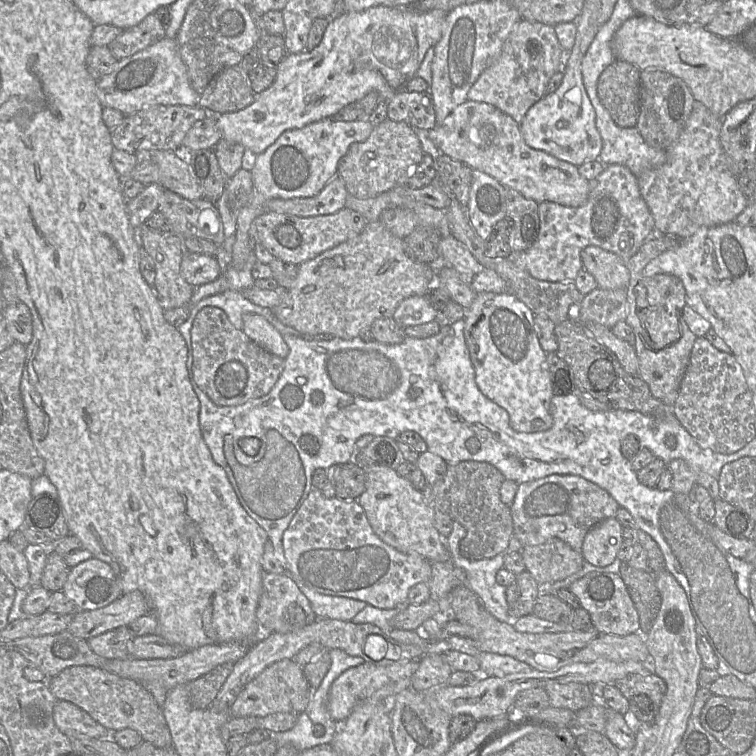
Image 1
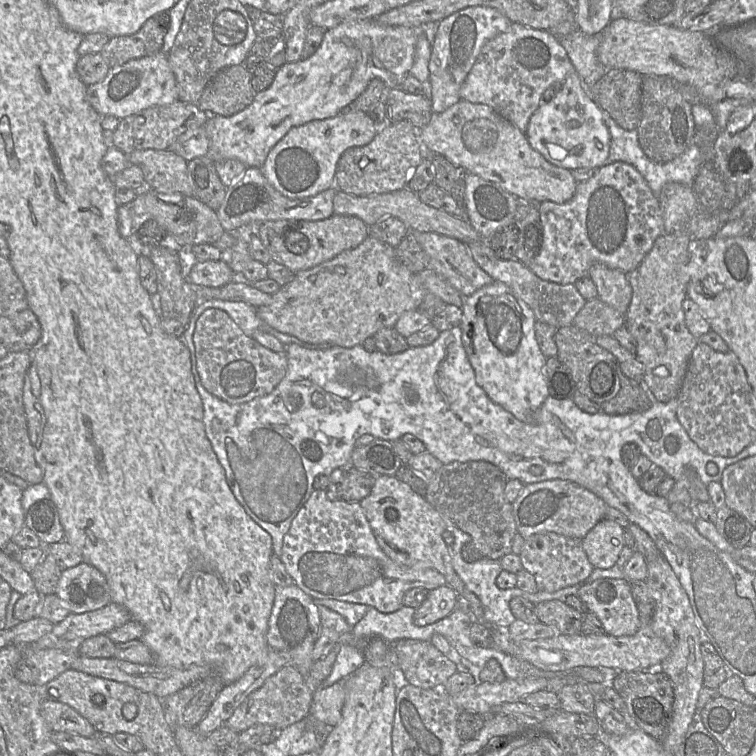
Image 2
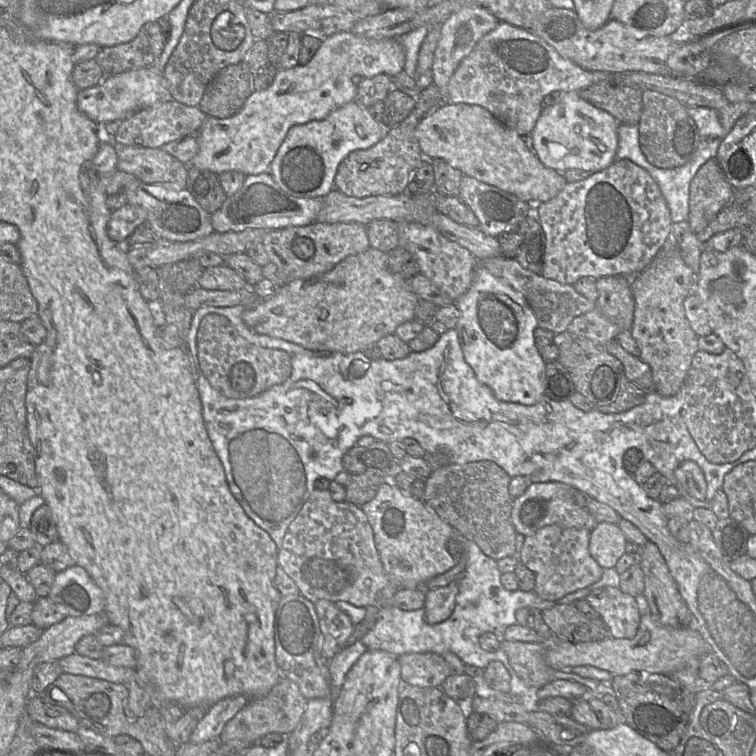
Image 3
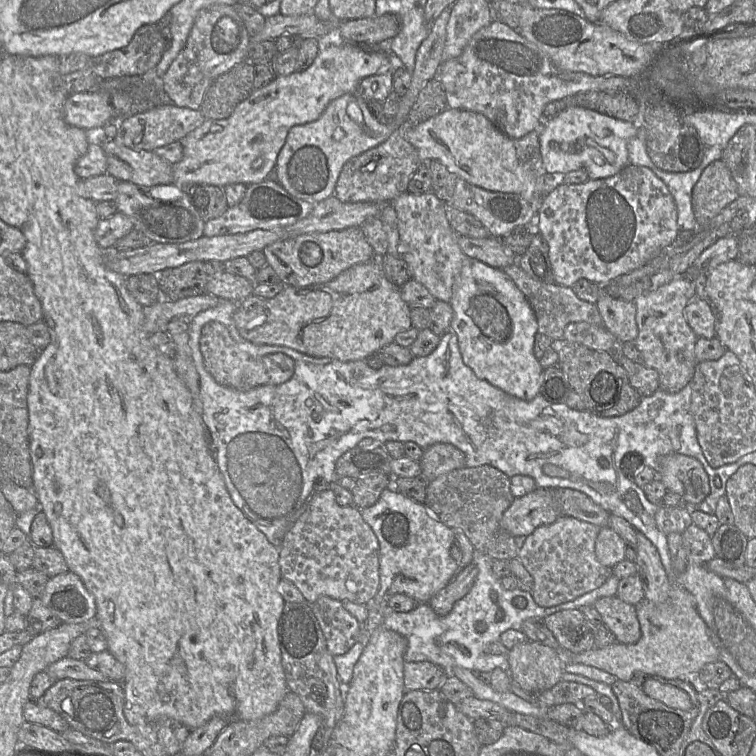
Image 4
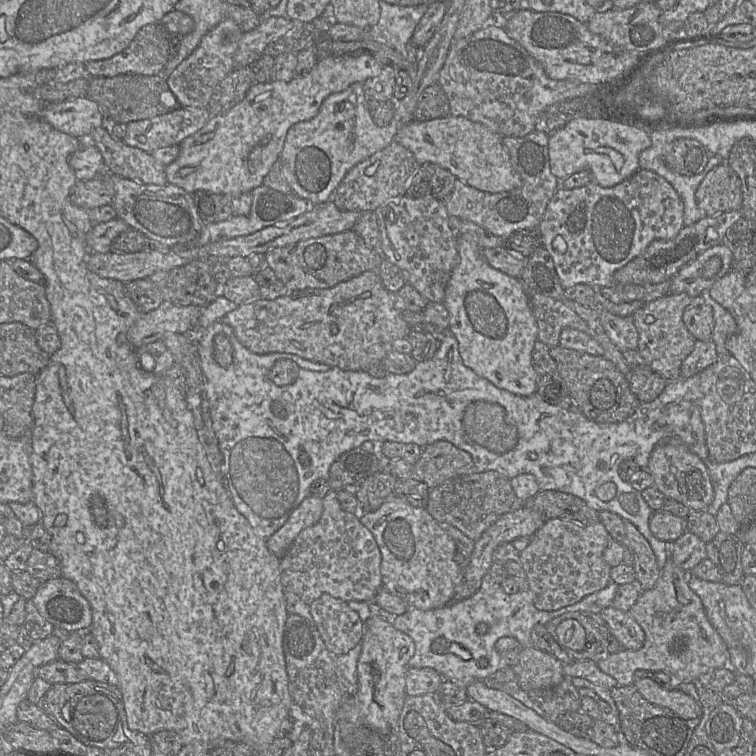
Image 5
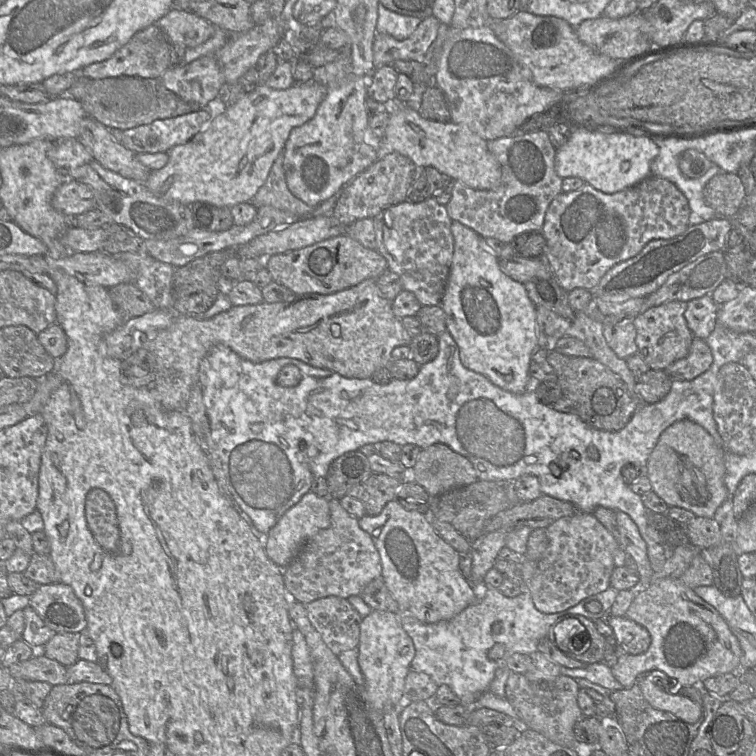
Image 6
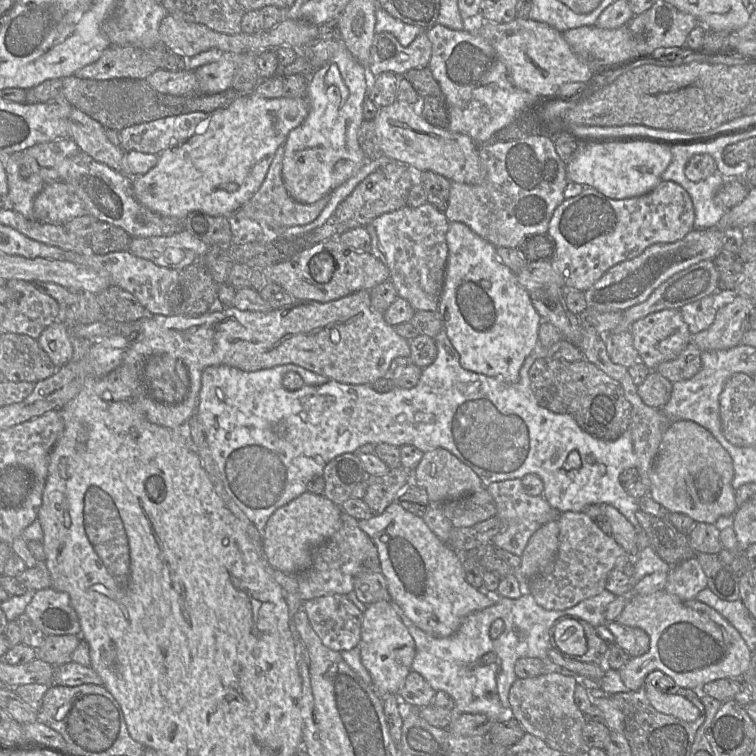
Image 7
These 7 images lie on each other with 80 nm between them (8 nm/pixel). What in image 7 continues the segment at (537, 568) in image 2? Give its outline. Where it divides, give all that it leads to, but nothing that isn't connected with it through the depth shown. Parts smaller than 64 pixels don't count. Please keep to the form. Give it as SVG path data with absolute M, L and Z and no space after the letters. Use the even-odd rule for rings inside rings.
M564 512L557 519L559 548L553 566L527 582L527 589L536 603L545 610L559 611L600 594L605 589L608 574L615 568L618 558L626 555L611 535L606 535L583 512Z

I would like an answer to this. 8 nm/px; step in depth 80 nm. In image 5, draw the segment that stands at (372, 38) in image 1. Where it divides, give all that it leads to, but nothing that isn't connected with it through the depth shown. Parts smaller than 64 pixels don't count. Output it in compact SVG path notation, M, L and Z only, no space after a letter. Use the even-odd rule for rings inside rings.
M370 54L326 57L319 59L314 68L303 77L294 77L288 82L278 80L268 83L255 82L240 103L226 114L211 117L203 128L179 144L178 157L165 167L168 183L184 189L189 194L198 190L226 194L231 197L251 193L253 189L263 185L272 166L280 159L291 126L313 119L318 114L322 103L331 94L342 92L354 83L364 83L367 79L380 75L383 67Z

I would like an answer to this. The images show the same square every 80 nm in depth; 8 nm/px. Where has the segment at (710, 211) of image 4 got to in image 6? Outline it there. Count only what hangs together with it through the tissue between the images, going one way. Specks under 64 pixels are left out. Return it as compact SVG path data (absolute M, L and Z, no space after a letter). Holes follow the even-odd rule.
M721 172L708 181L703 196L717 217L733 218L744 204L747 194L737 174Z

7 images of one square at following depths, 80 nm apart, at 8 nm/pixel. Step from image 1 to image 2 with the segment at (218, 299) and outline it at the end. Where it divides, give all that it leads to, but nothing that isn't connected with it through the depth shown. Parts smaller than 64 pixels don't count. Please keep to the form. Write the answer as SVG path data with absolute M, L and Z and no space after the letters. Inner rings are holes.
M207 300L199 301L193 309L189 322L182 334L181 340L186 344L191 354L191 372L194 377L194 370L196 370L196 362L192 349L195 349L193 342L193 333L195 330L195 324L198 317L208 308L218 308L225 311L231 319L239 326L239 328L248 337L252 337L255 331L264 331L274 335L285 346L296 343L306 348L323 348L330 346L314 346L313 344L303 342L298 338L279 332L269 325L267 325L262 319L260 319L256 312L256 307L241 301L227 301L227 300Z

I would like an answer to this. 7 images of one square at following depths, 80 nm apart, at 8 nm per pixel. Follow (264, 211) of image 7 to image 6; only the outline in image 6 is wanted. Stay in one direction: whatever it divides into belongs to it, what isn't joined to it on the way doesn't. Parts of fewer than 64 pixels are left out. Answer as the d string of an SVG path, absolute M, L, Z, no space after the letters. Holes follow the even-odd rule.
M284 150L274 161L265 183L250 201L256 208L272 206L296 217L310 216L314 208L295 197L288 189L283 166Z

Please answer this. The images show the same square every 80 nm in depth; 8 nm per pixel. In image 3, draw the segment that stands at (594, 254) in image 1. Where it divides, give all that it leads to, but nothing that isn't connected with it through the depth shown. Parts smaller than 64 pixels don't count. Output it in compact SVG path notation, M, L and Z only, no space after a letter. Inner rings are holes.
M605 276L595 280L597 308L622 331L630 331L634 320L635 299L626 276Z

